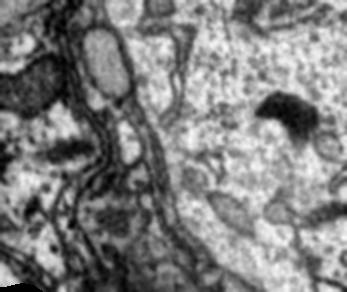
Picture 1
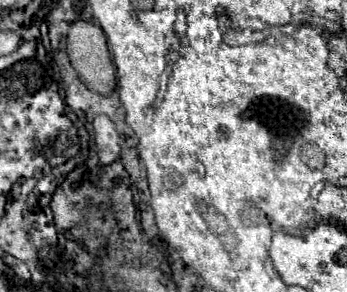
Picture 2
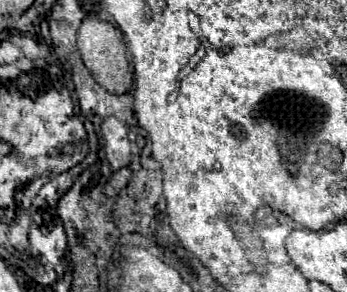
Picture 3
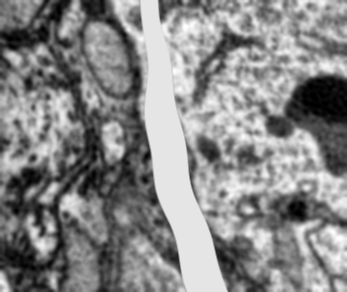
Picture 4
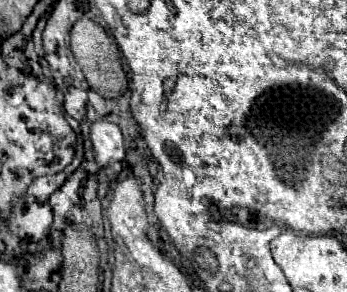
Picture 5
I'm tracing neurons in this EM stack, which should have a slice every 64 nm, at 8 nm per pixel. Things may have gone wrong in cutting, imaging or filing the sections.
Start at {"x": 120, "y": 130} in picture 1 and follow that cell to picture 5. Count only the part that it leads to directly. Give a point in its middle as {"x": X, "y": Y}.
{"x": 107, "y": 141}

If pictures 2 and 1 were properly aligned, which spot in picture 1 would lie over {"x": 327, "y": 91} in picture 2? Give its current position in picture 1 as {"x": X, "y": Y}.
{"x": 341, "y": 85}

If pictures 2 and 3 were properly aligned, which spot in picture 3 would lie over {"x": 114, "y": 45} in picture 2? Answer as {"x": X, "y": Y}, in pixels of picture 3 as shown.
{"x": 133, "y": 45}

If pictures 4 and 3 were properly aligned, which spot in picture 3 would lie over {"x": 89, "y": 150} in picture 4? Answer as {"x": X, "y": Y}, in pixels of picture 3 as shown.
{"x": 84, "y": 151}

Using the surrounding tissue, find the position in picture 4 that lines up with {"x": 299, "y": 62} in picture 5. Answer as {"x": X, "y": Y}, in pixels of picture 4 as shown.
{"x": 336, "y": 54}

